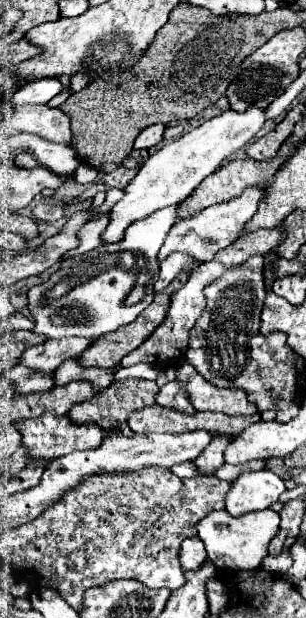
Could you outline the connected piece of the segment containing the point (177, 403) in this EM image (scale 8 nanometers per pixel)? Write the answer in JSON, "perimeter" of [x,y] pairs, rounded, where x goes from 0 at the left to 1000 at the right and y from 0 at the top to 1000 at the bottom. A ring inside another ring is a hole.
{"perimeter":[[[549,617],[523,636],[510,639],[516,655],[556,655],[562,662],[588,662],[601,668],[634,668],[641,662],[621,652],[621,642],[608,636],[608,626],[588,623],[588,617]]]}

